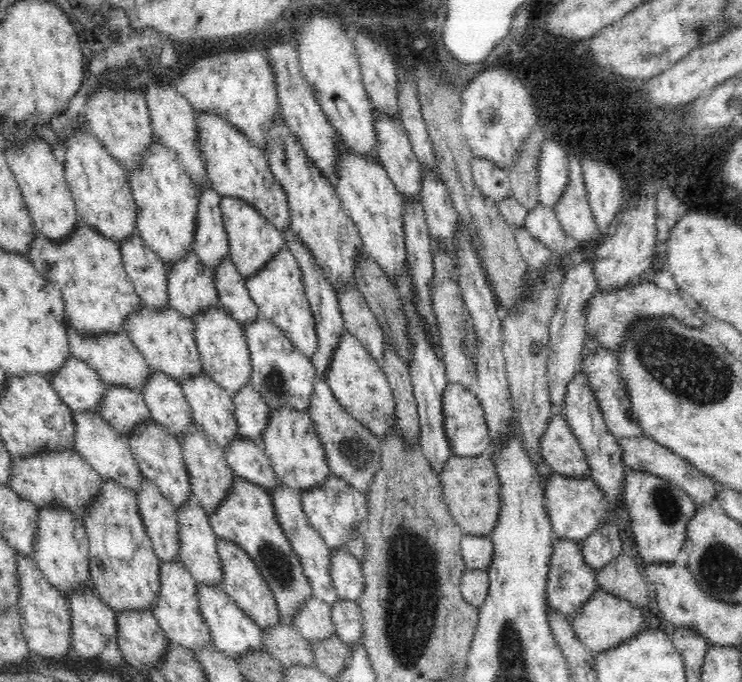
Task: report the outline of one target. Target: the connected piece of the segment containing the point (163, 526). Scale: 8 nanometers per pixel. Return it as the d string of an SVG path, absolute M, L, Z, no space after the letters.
M147 478L142 480L135 494L154 552L166 562L180 562L177 508Z

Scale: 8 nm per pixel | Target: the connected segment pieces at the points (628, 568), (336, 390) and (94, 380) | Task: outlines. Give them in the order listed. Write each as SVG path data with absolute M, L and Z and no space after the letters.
M618 555L598 571L596 574L600 589L645 609L649 603L648 582L630 556Z
M348 331L340 336L333 364L326 372L325 380L342 408L376 437L387 436L391 428L394 429L397 426L396 401L394 401L394 393L386 373L360 344L358 338Z
M71 356L60 370L46 374L46 378L73 412L100 411L106 386L86 362Z

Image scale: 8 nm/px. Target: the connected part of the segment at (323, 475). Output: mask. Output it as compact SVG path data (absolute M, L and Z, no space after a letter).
M270 408L268 425L263 435L264 452L281 483L298 491L322 486L332 476L326 451L318 437L312 417L306 410Z

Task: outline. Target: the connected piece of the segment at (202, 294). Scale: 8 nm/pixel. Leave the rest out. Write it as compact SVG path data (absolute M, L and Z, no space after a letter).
M190 250L176 264L168 264L169 306L191 319L210 308L224 308L219 300L214 271Z

